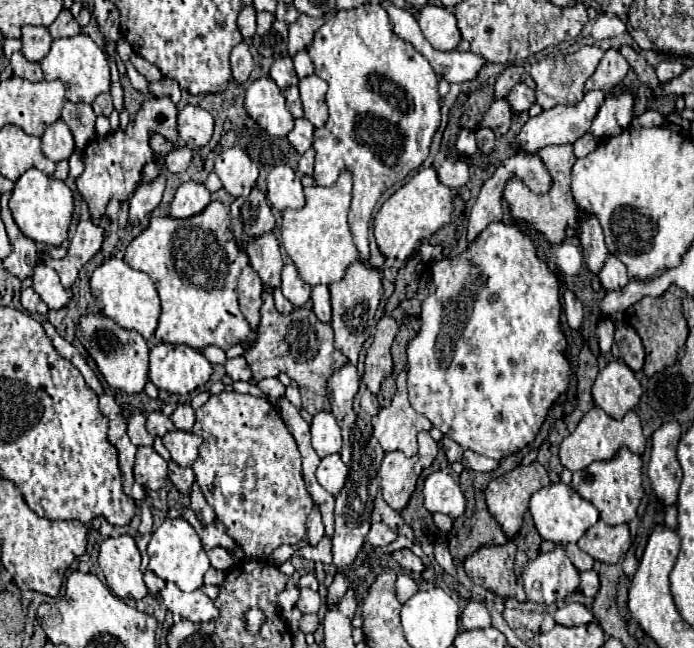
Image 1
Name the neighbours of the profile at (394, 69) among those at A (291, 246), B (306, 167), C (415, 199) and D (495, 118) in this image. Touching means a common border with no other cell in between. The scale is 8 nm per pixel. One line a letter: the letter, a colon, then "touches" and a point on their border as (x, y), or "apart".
A: touches (349, 205)
B: touches (314, 159)
C: touches (414, 171)
D: apart

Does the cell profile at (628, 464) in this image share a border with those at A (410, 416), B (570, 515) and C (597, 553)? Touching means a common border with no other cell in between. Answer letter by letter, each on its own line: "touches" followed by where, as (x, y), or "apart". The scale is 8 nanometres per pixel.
A: apart
B: touches (586, 500)
C: touches (614, 524)

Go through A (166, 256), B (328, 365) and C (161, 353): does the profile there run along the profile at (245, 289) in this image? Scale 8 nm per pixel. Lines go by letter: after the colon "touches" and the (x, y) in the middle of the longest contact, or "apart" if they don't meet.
A: touches (238, 301)
B: touches (259, 310)
C: apart

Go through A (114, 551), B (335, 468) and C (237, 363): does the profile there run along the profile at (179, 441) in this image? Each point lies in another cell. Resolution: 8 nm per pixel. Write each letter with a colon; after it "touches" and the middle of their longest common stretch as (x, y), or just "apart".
A: apart
B: apart
C: apart

